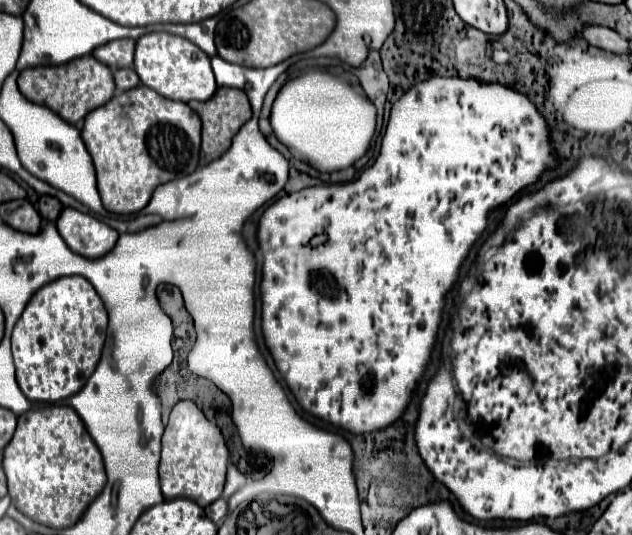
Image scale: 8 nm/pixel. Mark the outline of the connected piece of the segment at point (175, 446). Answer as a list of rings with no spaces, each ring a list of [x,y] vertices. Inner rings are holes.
[[[177,402],[171,410],[169,422],[163,434],[163,450],[159,462],[161,492],[165,498],[191,498],[201,508],[215,502],[225,484],[225,472],[229,464],[229,450],[221,436],[221,430],[205,418],[195,402]]]

